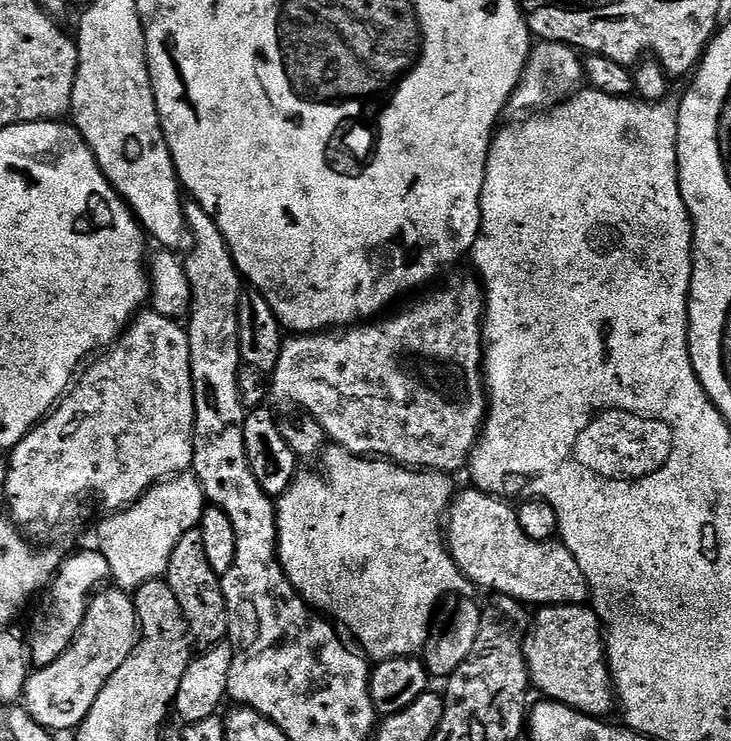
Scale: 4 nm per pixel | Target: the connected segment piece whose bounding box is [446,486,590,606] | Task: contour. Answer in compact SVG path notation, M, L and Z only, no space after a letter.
M468 486L453 499L446 517L446 543L461 574L473 585L519 600L525 606L584 604L590 589L574 554L563 542L528 538L519 525L517 509L508 504L475 486Z

